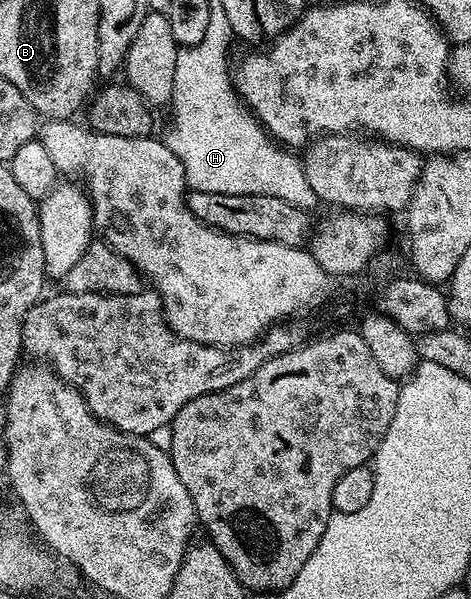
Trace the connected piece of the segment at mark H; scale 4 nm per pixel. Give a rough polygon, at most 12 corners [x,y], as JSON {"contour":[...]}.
{"contour":[[225,16],[179,47],[166,143],[187,189],[319,203],[234,91]]}

